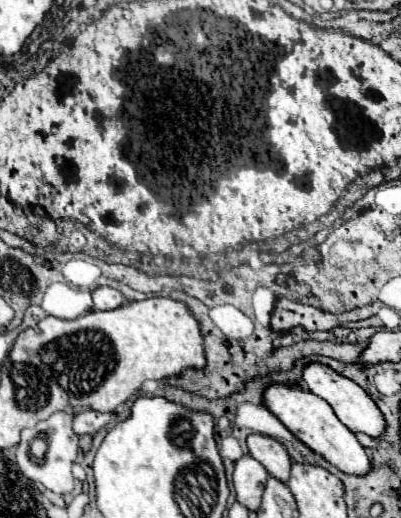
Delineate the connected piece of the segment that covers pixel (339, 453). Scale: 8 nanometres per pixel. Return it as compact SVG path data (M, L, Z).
M271 383L263 391L263 403L269 407L269 411L299 439L303 441L309 449L315 453L323 455L331 465L341 469L343 473L353 473L353 475L363 475L369 471L369 457L363 449L363 445L355 439L355 435L337 419L333 413L331 405L311 393L309 389L303 387L293 387L287 383Z

